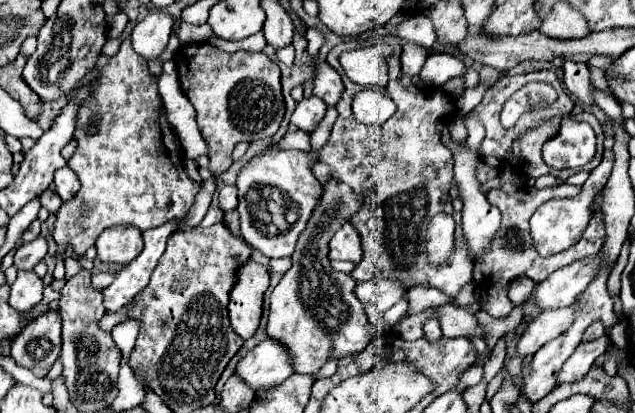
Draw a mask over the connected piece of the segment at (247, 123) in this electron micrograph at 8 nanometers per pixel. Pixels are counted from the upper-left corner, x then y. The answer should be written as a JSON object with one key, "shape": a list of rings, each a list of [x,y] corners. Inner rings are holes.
{"shape":[[[192,42],[192,44],[180,46],[180,50],[174,56],[174,62],[176,62],[180,86],[196,108],[196,120],[198,120],[202,138],[210,146],[210,172],[214,176],[228,170],[228,166],[232,164],[230,154],[238,142],[252,142],[252,140],[268,138],[278,130],[280,120],[286,110],[282,88],[280,88],[280,68],[264,52],[238,50],[234,54],[228,54],[208,42]]]}

